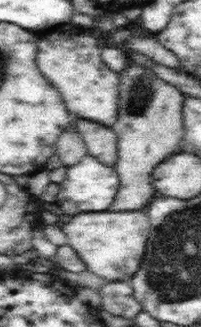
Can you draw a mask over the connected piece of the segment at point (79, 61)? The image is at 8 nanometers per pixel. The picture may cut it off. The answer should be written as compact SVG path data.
M52 29L39 35L36 60L41 74L61 92L69 112L77 114L76 118L110 127L118 117L120 77L103 62L102 50L95 32L82 30L79 34L63 36L63 32L53 32Z

